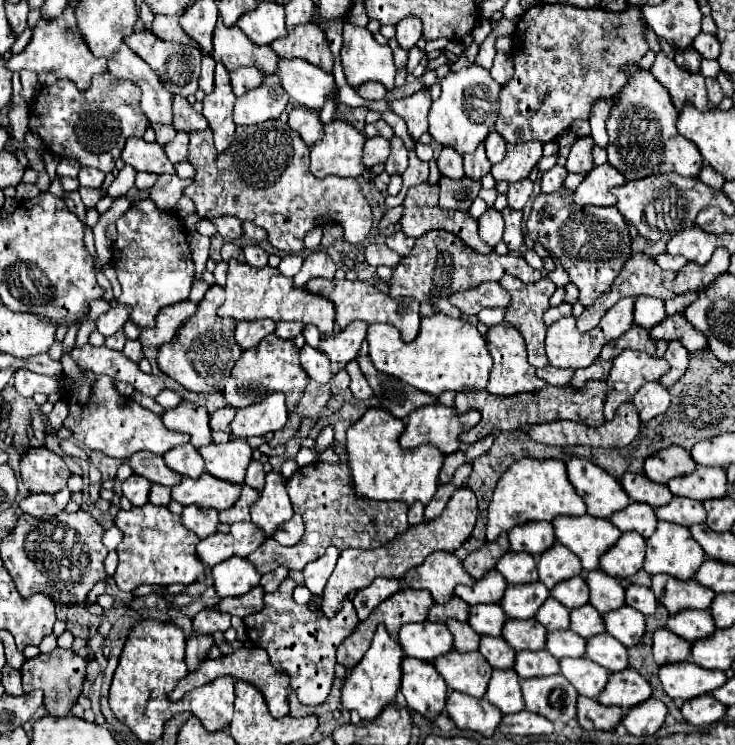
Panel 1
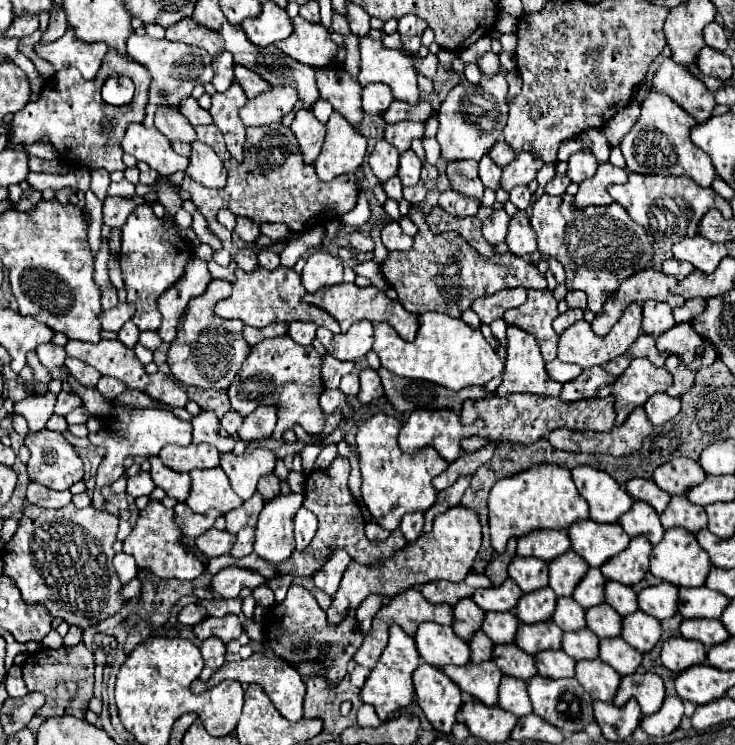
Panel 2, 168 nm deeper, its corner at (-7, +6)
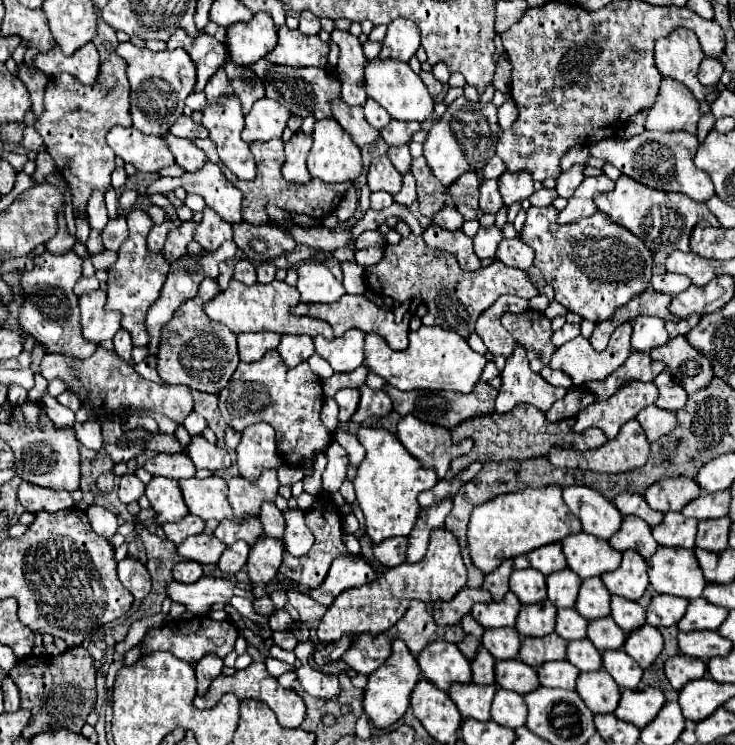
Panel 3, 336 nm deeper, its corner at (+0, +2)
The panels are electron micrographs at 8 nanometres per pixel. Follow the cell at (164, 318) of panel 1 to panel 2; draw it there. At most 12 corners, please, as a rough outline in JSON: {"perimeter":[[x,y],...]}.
{"perimeter":[[191,257],[185,275],[163,297],[157,333],[175,339],[181,315],[211,281],[207,263]]}

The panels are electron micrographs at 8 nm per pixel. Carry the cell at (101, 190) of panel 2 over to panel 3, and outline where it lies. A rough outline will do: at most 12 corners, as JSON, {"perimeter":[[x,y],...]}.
{"perimeter":[[94,191],[86,213],[94,231],[108,223],[104,193]]}

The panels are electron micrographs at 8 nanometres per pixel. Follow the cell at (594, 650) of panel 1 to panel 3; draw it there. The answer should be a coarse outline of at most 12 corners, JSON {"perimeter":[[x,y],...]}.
{"perimeter":[[604,651],[604,669],[636,689],[644,669],[624,651]]}

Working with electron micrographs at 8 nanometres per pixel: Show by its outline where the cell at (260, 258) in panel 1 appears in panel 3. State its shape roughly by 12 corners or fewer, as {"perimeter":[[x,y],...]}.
{"perimeter":[[274,263],[258,265],[258,283],[270,283],[276,275]]}

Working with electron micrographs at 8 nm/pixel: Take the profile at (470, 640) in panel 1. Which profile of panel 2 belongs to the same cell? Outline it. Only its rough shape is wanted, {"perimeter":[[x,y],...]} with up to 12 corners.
{"perimeter":[[481,629],[471,637],[471,661],[491,659],[491,639]]}

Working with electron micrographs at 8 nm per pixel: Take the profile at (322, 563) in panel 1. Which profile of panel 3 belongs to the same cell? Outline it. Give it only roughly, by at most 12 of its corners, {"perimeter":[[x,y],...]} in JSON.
{"perimeter":[[340,555],[312,599],[330,607],[342,591],[372,583],[364,557]]}

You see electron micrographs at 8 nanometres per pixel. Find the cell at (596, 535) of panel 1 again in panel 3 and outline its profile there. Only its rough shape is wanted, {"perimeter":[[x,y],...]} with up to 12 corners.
{"perimeter":[[598,537],[562,541],[568,569],[580,579],[616,571],[622,555]]}

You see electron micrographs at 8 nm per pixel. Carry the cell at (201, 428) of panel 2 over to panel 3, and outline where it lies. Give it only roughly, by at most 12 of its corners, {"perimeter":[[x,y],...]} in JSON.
{"perimeter":[[192,437],[188,455],[196,469],[222,471],[232,465],[228,451]]}

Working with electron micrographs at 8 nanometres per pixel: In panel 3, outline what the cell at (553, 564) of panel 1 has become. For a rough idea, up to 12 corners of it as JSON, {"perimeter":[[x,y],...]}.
{"perimeter":[[570,569],[546,577],[548,599],[574,607],[582,579]]}

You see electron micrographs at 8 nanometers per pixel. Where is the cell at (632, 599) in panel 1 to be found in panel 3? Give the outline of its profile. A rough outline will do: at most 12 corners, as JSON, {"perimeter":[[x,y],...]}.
{"perimeter":[[656,595],[646,611],[648,625],[676,625],[688,603]]}

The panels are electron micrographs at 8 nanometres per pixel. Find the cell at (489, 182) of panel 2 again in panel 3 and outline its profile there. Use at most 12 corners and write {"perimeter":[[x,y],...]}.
{"perimeter":[[482,181],[480,209],[496,215],[504,201],[496,181]]}

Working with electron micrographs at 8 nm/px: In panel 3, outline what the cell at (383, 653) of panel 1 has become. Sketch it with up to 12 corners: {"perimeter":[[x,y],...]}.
{"perimeter":[[404,641],[368,677],[364,713],[376,729],[404,717],[420,681]]}

